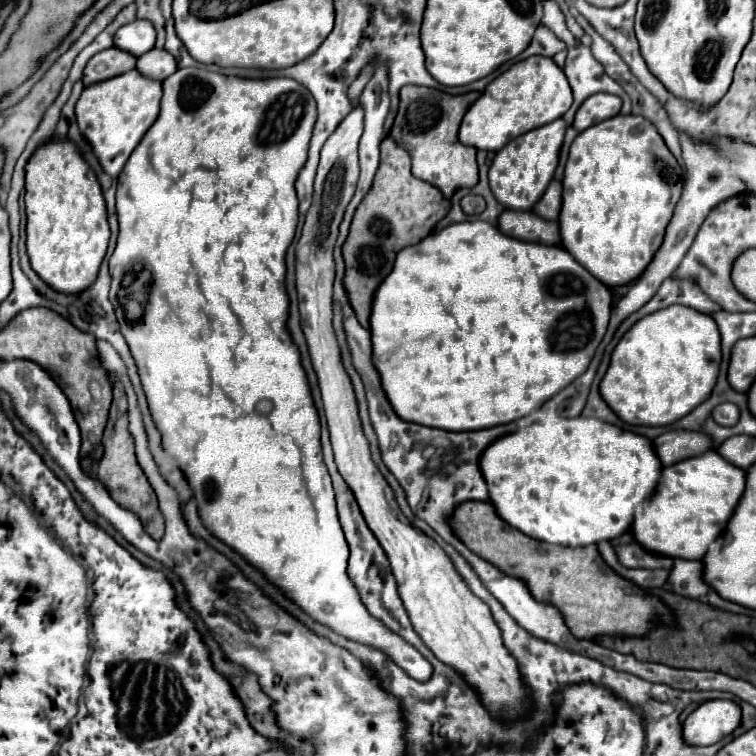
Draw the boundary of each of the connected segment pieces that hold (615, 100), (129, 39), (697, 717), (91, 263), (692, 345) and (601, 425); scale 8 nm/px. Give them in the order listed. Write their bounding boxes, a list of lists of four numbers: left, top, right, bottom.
[[572,94,622,132],[114,20,156,58],[684,700,742,746],[26,140,110,294],[600,306,720,426],[480,418,660,546]]

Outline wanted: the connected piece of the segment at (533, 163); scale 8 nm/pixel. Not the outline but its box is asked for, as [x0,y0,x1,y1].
[488,120,566,210]

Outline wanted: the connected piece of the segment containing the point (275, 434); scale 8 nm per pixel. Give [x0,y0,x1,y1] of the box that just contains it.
[110,68,432,680]

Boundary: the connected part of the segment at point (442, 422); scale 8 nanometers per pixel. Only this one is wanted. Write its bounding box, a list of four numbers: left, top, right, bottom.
[370,220,612,432]

